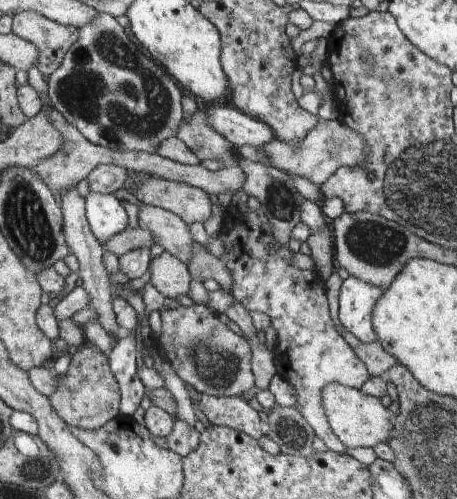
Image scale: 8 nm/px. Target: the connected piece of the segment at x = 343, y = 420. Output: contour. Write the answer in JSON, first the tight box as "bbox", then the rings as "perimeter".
{"bbox":[322,383,393,448],"perimeter":[[[329,383],[322,391],[324,411],[328,415],[333,432],[336,433],[347,448],[357,446],[374,447],[379,443],[391,443],[391,428],[393,428],[393,414],[381,406],[380,398],[361,392],[357,388],[348,387],[339,383]]]}

